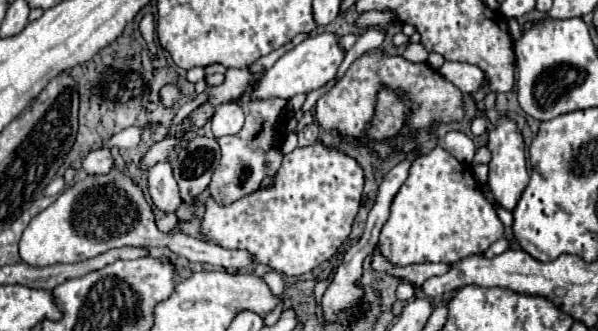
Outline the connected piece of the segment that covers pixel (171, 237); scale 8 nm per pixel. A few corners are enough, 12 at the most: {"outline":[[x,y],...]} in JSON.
{"outline":[[116,164],[64,190],[20,240],[30,266],[122,246],[246,268],[254,256],[164,234]]}

